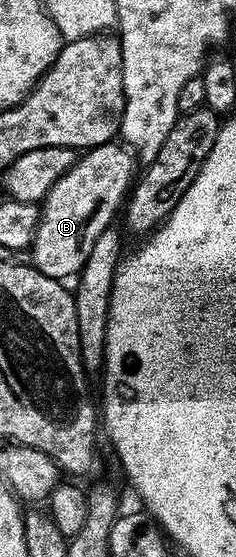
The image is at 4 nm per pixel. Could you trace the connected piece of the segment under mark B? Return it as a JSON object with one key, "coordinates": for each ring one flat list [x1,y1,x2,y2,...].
{"coordinates":[[109,142,100,144,96,148,87,149,76,163,70,166,70,170,66,170,66,174,62,174,62,178,58,178,58,182,54,182,54,186,50,186,50,190,44,195,40,204,40,221,30,249,32,264,39,272,64,282,67,281,67,276,75,277,84,269,86,258,90,258,90,250,94,250,94,242,98,242,98,234,102,234,102,230,113,227,115,220,112,219,115,216,117,219,118,213,133,187,132,171,135,168,138,168,138,164,133,153,123,143]]}

